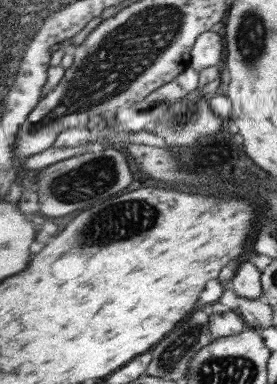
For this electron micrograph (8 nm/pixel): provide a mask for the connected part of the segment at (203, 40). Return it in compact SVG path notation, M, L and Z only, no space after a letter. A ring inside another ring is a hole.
M204 31L200 33L190 49L190 65L196 72L211 65L219 65L221 51L224 49L221 32Z

